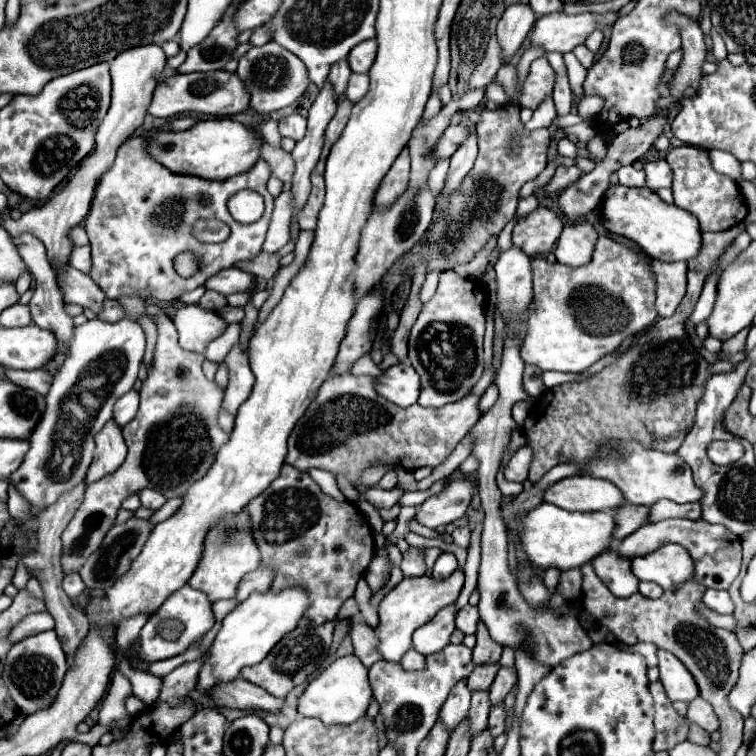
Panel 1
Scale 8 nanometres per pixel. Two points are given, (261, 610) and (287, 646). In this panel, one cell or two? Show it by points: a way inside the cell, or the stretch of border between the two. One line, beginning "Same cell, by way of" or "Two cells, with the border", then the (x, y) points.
Two cells, with the border (240, 677), (242, 669), (261, 663), (274, 648), (274, 645), (288, 631), (292, 631), (292, 629), (298, 626)

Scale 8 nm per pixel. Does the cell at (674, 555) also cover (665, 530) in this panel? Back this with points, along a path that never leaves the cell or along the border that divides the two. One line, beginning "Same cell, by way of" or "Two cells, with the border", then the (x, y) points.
Two cells, with the border (631, 560), (636, 557), (648, 556), (665, 544), (677, 543), (685, 547), (694, 560), (695, 573), (693, 580)

